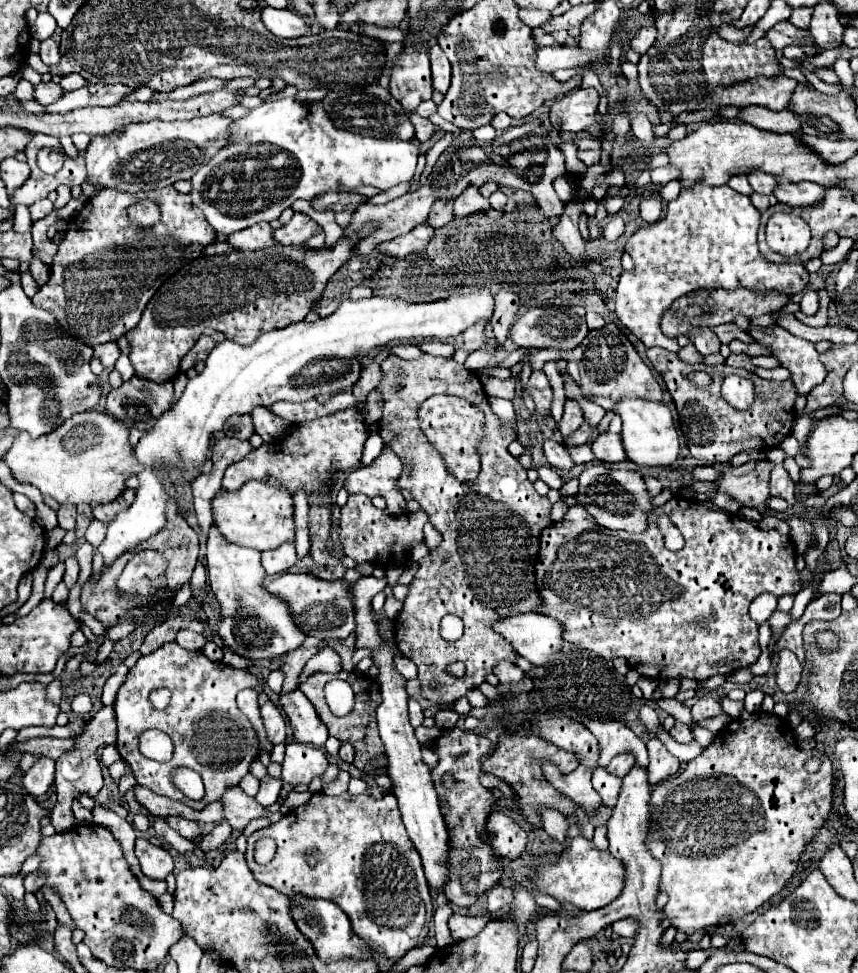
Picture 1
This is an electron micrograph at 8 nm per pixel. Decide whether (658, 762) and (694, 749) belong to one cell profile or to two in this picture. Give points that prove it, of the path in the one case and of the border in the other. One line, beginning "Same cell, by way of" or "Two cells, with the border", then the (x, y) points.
Two cells, with the border (656, 735), (667, 746), (667, 749), (675, 757), (677, 757), (677, 759), (679, 759), (680, 762)

